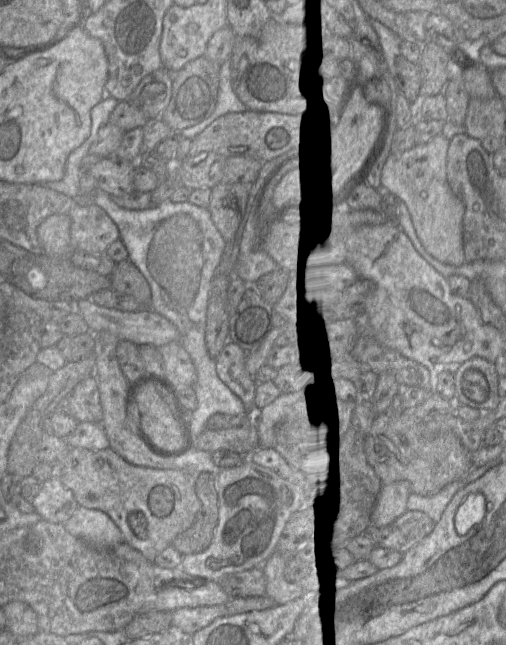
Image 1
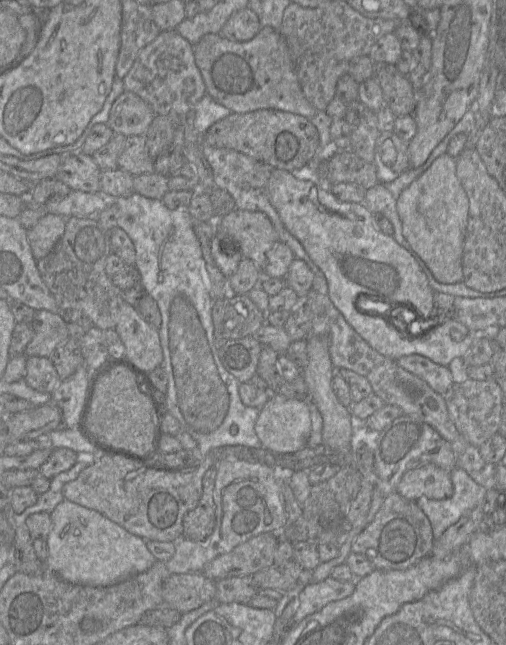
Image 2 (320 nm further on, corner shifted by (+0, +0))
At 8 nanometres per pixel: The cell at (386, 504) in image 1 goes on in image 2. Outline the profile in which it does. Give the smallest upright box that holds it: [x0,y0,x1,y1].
[396,464,453,501]

